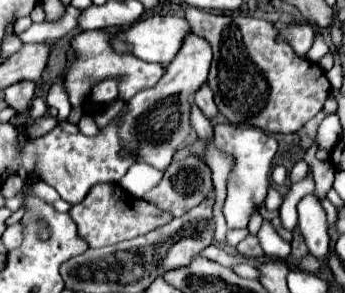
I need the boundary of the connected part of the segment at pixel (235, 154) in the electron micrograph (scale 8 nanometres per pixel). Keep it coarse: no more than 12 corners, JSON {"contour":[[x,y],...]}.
{"contour":[[217,123],[233,157],[223,214],[247,228],[265,201],[277,141],[257,127]]}

